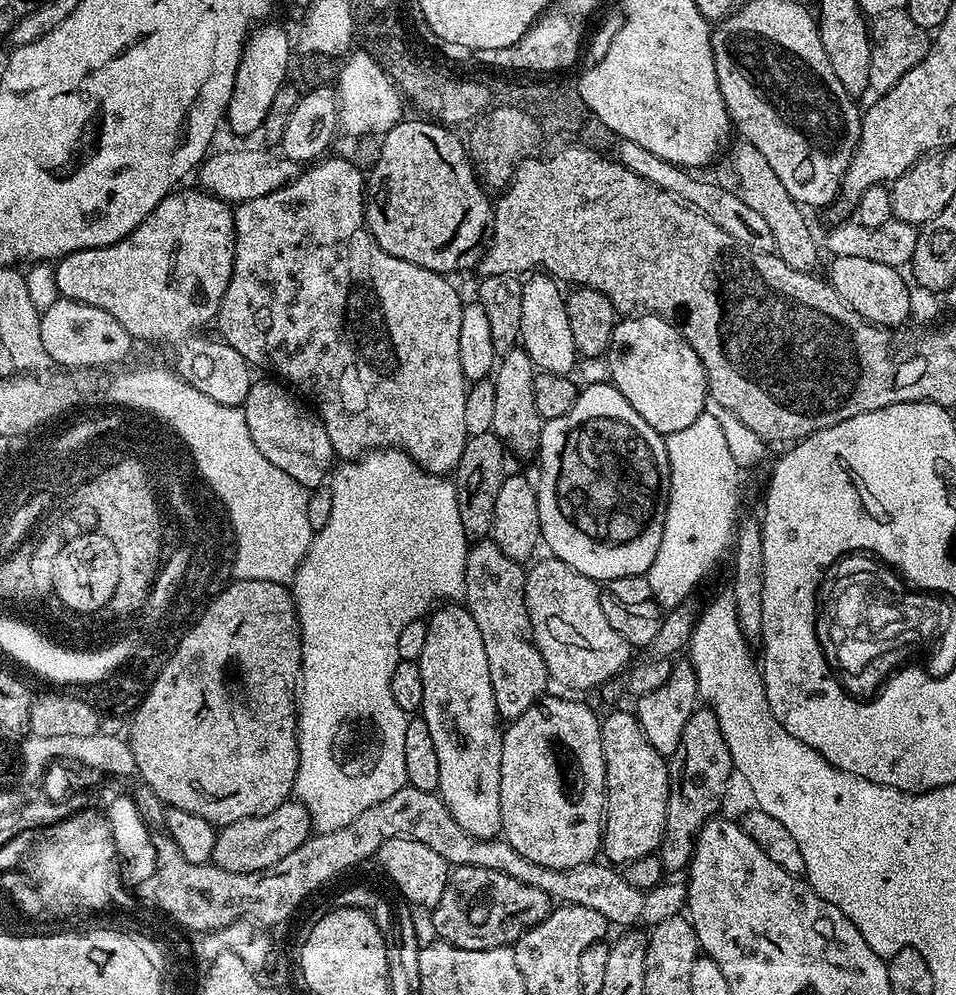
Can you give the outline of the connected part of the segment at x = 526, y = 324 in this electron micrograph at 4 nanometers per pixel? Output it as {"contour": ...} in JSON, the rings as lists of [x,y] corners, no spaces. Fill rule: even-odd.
{"contour":[[[532,274],[523,281],[519,343],[539,371],[567,376],[577,367],[578,353],[574,334],[570,334],[570,318],[564,305],[566,296],[563,291],[560,293],[559,287],[561,285],[547,274]]]}

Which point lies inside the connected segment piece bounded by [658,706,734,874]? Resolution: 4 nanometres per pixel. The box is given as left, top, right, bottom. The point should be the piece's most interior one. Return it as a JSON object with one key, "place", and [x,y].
{"place":[700,767]}

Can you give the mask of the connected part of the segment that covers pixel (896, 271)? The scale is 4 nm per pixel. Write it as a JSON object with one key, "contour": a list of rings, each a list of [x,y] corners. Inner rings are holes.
{"contour":[[[832,256],[830,262],[832,265],[826,273],[827,279],[830,281],[832,289],[843,298],[844,303],[852,308],[856,313],[867,320],[869,324],[874,324],[889,330],[896,330],[896,327],[911,317],[911,294],[909,292],[910,284],[906,279],[904,281],[903,271],[899,267],[891,268],[890,265],[883,265],[879,262],[872,262],[867,258],[840,257]]]}

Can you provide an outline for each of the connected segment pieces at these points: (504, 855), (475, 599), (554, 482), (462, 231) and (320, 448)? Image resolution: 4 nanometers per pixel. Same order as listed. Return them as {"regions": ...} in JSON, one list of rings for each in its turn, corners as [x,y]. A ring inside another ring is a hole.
{"regions":[[[[406,786],[398,790],[398,794],[390,794],[388,798],[382,798],[377,804],[362,810],[362,814],[354,818],[354,822],[333,832],[309,835],[306,843],[298,846],[294,854],[286,854],[286,858],[277,862],[271,868],[276,880],[277,910],[291,917],[295,908],[315,888],[322,887],[339,872],[344,872],[371,856],[373,859],[383,844],[395,836],[410,838],[414,842],[430,846],[430,850],[438,850],[438,854],[442,854],[449,865],[486,867],[501,871],[502,874],[546,891],[555,901],[590,906],[590,910],[598,910],[613,925],[634,924],[642,918],[646,926],[651,926],[671,916],[681,915],[688,903],[688,881],[684,878],[668,878],[655,888],[645,891],[643,888],[630,886],[630,882],[626,882],[626,878],[607,863],[589,862],[573,868],[547,868],[522,858],[522,854],[518,854],[518,850],[514,850],[514,846],[510,846],[503,838],[475,840],[460,829],[458,822],[454,822],[448,807],[436,792]]],[[[484,538],[473,543],[468,549],[468,557],[464,563],[464,595],[463,603],[468,613],[478,622],[478,631],[482,633],[482,646],[486,646],[486,662],[490,666],[490,686],[494,686],[494,702],[496,711],[501,717],[515,718],[545,695],[544,687],[550,684],[546,666],[542,662],[540,651],[532,642],[528,627],[528,611],[524,605],[525,569],[519,563],[502,554],[491,539]]],[[[611,382],[587,385],[566,414],[543,421],[538,451],[540,481],[537,479],[534,487],[540,534],[555,559],[574,566],[574,570],[597,582],[620,580],[623,576],[643,577],[647,573],[652,557],[646,552],[644,556],[636,539],[644,532],[644,523],[652,512],[656,483],[662,480],[652,461],[652,455],[658,452],[652,436],[654,429]]],[[[405,118],[383,133],[380,153],[372,164],[372,173],[369,171],[366,176],[364,222],[374,242],[378,242],[386,254],[431,272],[452,274],[467,252],[481,247],[490,228],[490,200],[488,204],[484,197],[485,189],[472,166],[468,149],[452,133],[455,131],[443,123],[422,119]]],[[[257,379],[250,386],[242,405],[254,446],[258,446],[262,458],[278,466],[278,470],[302,486],[320,484],[323,480],[325,483],[334,453],[324,425],[311,411],[304,412],[303,406],[295,400],[297,397],[283,383],[272,380]]]]}

